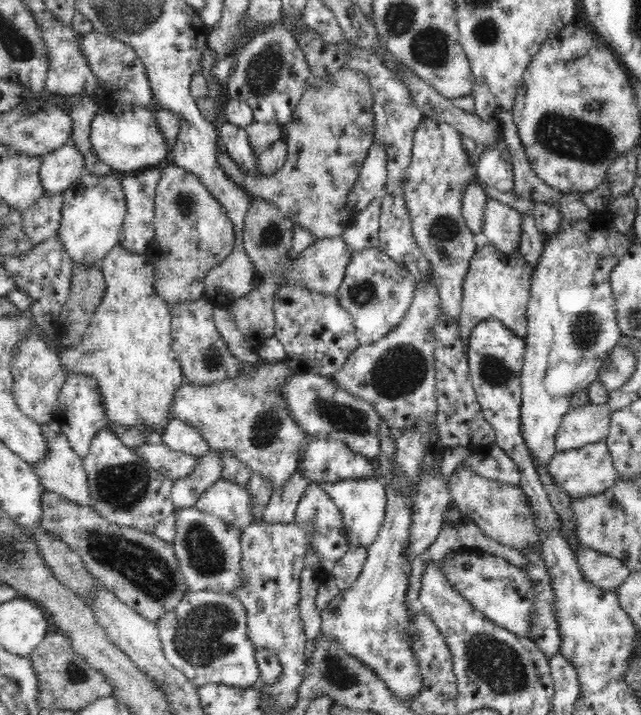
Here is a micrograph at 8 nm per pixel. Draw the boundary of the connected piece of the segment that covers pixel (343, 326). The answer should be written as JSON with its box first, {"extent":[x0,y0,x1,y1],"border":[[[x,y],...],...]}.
{"extent":[273,284,360,378],"border":[[[288,284],[279,288],[273,302],[275,314],[275,337],[282,343],[290,367],[298,373],[313,374],[330,378],[342,370],[342,366],[348,362],[348,356],[352,350],[360,346],[360,341],[355,336],[351,314],[344,310],[339,303],[338,297],[334,295],[318,294],[313,290],[302,288],[297,284]]]}

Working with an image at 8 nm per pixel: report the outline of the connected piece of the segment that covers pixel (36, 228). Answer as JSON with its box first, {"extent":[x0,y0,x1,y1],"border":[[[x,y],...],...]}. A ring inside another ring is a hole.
{"extent":[21,193,63,244],"border":[[[63,193],[42,195],[34,205],[21,211],[22,230],[32,244],[40,244],[57,236],[62,218]]]}

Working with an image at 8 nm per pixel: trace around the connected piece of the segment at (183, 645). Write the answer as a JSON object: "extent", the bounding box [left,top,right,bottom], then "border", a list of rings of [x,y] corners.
{"extent":[157,590,260,688],"border":[[[208,590],[184,593],[180,602],[157,622],[166,660],[194,686],[225,684],[238,688],[260,682],[254,646],[248,638],[246,609],[231,594]]]}

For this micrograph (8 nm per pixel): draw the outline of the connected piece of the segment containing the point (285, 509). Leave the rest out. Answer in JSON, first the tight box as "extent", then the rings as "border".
{"extent":[263,470,309,525],"border":[[[297,470],[279,492],[274,492],[263,512],[263,521],[268,524],[292,525],[294,510],[309,485]]]}

